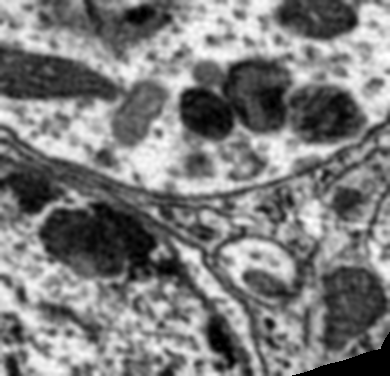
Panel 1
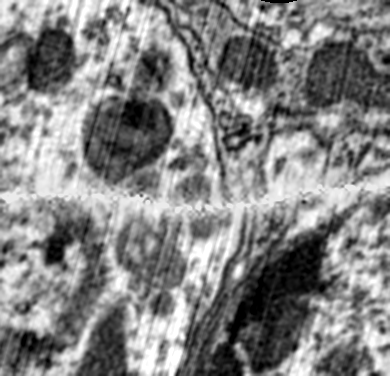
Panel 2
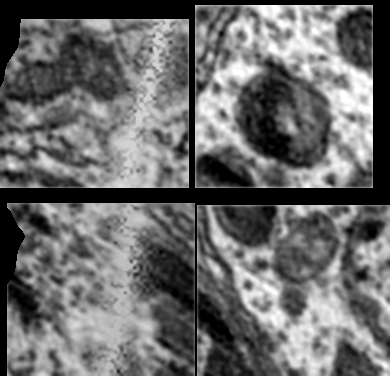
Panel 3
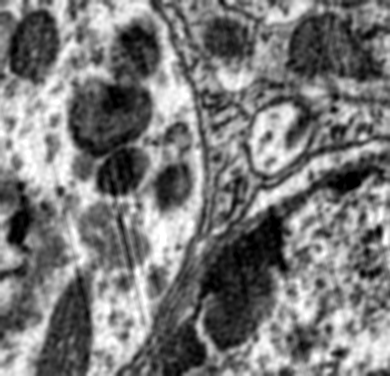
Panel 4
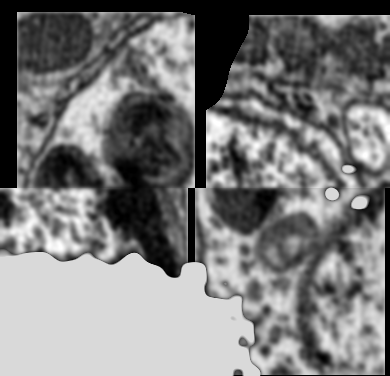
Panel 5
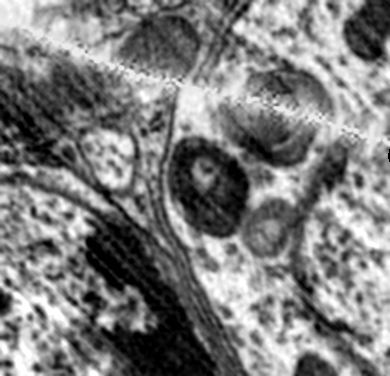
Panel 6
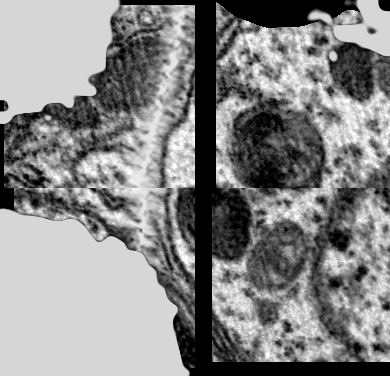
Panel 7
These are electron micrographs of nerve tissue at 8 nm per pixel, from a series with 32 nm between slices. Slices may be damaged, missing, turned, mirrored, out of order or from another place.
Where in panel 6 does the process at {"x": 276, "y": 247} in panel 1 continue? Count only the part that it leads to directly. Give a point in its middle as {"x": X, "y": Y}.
{"x": 111, "y": 155}

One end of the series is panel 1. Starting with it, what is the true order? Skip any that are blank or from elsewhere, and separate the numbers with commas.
1, 4, 2, 3, 7, 5, 6

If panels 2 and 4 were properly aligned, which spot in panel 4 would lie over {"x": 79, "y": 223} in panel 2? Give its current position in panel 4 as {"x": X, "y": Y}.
{"x": 41, "y": 206}

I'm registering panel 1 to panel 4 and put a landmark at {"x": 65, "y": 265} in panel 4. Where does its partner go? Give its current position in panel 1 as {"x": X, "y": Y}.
{"x": 106, "y": 66}

